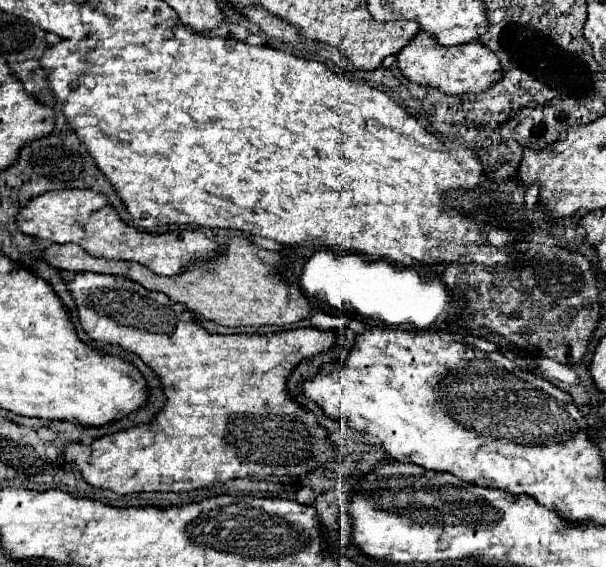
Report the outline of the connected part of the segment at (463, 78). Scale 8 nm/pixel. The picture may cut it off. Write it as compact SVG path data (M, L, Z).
M418 32L418 36L400 50L398 54L398 68L408 80L414 80L424 86L438 88L446 94L464 94L464 92L484 92L486 88L494 86L498 78L502 78L502 66L498 58L490 52L488 46L480 42L470 42L462 46L440 46L430 34Z

